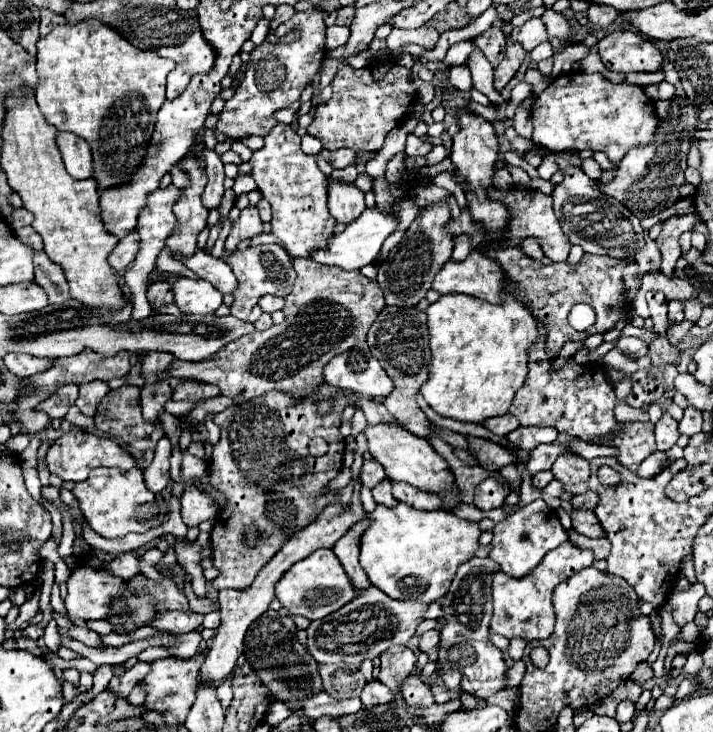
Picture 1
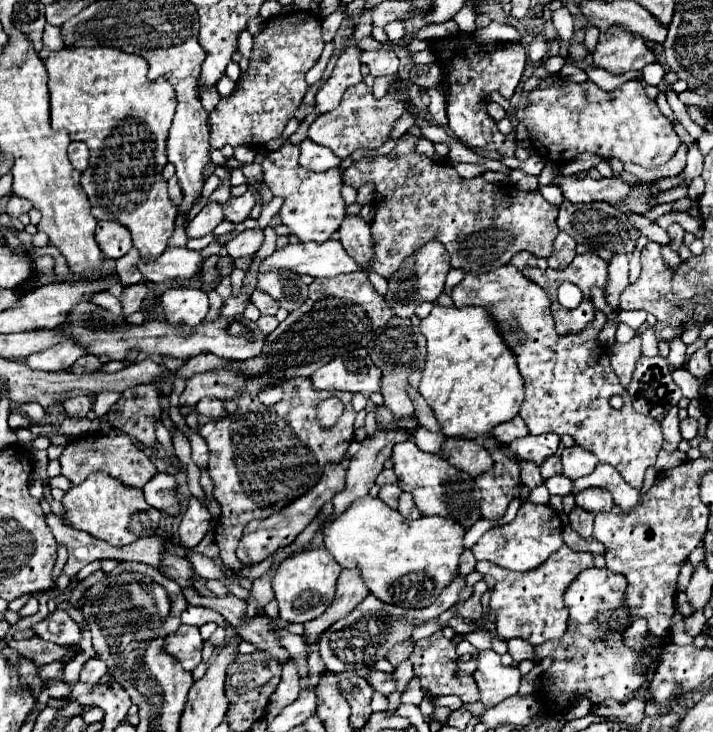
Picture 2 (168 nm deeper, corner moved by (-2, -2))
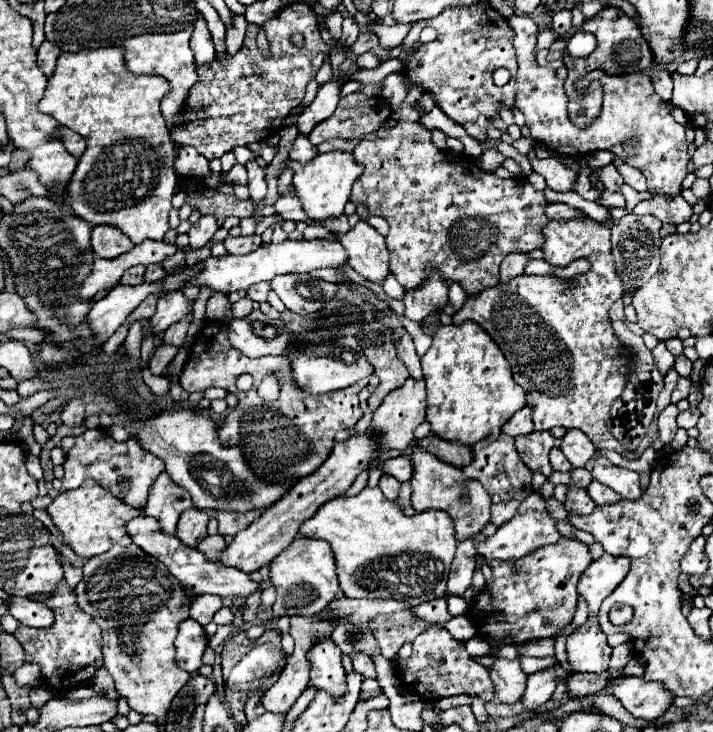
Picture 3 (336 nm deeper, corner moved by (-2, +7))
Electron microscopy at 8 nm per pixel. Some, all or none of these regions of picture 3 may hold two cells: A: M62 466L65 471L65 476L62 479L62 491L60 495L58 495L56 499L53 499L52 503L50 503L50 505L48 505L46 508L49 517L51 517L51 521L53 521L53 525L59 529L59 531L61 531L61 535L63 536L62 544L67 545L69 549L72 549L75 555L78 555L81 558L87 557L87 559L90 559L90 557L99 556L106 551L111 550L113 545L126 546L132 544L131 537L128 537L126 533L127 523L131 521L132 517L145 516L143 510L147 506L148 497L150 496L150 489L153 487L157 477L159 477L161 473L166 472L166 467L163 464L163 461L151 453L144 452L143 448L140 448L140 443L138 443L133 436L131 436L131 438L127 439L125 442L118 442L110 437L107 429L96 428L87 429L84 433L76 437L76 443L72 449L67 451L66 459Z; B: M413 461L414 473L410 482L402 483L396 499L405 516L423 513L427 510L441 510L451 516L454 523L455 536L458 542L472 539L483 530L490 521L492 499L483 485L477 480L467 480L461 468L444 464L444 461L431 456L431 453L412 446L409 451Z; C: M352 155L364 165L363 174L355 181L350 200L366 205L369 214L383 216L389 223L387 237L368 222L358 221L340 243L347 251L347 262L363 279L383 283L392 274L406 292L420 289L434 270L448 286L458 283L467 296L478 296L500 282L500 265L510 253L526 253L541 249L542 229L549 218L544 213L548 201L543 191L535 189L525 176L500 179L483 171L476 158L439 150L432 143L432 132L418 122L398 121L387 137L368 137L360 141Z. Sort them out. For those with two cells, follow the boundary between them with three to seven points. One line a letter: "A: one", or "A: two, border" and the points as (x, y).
A: two, border (62, 490), (77, 488), (87, 478), (94, 479), (117, 499), (129, 507), (142, 511)
B: two, border (410, 482), (409, 484), (412, 489), (410, 505), (416, 511)
C: two, border (386, 237), (385, 244), (389, 252), (389, 270), (391, 273)

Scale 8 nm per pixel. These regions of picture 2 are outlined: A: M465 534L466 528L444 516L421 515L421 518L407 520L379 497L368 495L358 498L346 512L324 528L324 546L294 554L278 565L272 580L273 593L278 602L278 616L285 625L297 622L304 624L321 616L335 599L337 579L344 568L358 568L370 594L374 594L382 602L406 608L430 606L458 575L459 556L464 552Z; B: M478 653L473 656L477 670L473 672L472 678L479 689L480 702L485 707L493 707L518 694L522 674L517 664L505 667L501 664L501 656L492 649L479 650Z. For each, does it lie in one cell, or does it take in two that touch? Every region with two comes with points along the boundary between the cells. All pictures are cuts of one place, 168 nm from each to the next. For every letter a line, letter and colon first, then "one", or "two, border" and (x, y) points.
A: two, border (324, 544), (324, 547), (342, 568)
B: one

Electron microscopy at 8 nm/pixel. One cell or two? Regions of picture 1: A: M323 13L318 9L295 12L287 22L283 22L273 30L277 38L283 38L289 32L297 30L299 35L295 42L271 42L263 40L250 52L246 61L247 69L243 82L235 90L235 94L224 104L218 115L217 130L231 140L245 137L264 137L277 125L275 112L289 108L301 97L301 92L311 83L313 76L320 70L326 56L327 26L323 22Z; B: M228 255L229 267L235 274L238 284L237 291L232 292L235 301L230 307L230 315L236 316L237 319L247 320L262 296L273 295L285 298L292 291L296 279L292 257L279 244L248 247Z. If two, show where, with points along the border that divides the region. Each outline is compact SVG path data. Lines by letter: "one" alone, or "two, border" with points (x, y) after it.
A: one
B: one

